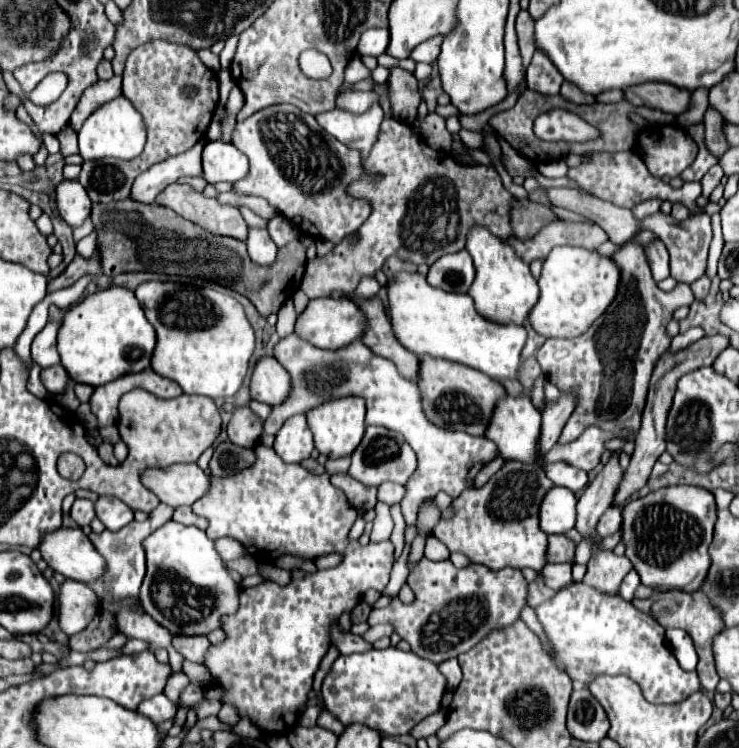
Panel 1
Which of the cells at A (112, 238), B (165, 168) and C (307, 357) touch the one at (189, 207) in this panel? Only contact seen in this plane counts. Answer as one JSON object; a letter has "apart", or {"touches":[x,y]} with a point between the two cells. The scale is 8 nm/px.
{"A":{"touches":[197,225]},"B":{"touches":[164,188]},"C":"apart"}

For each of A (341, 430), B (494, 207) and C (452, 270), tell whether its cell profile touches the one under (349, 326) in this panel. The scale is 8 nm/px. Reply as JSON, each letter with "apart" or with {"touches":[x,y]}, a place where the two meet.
{"A":"apart","B":{"touches":[319,297]},"C":"apart"}

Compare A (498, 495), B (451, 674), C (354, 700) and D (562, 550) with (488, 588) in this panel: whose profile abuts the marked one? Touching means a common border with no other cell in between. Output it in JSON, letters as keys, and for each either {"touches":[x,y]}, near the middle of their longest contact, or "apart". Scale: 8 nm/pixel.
{"A":{"touches":[495,569]},"B":{"touches":[447,659]},"C":{"touches":[423,657]},"D":"apart"}

